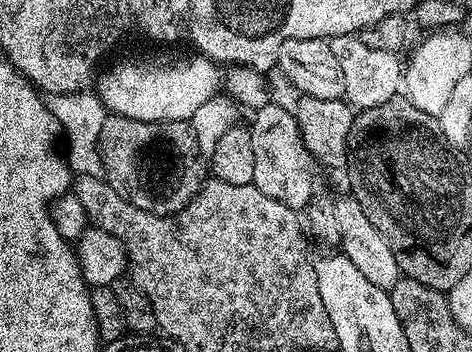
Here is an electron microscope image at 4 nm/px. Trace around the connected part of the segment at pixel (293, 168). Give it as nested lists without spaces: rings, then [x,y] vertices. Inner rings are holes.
[[[268,103],[261,106],[260,109],[254,110],[255,117],[249,122],[251,130],[251,138],[253,139],[253,183],[265,195],[269,195],[269,199],[275,199],[281,203],[285,203],[290,209],[296,211],[306,210],[312,197],[313,181],[317,177],[317,162],[311,156],[303,145],[303,140],[299,134],[297,127],[297,119],[294,112],[290,108],[282,109],[279,105]]]

